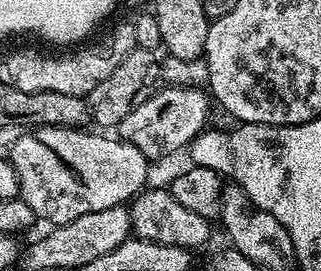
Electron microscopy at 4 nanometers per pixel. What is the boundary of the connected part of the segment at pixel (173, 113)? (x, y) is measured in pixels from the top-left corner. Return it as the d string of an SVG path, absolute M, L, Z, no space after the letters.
M170 85L159 89L152 99L144 99L132 115L125 117L116 127L121 140L132 143L148 159L166 157L169 153L178 153L187 148L199 133L207 128L206 101L208 97L201 88L189 85Z

